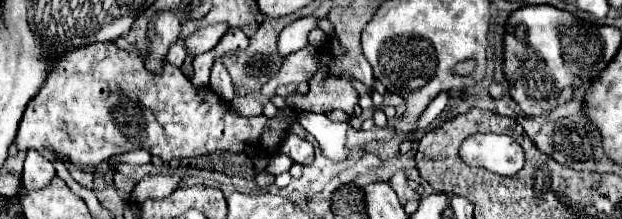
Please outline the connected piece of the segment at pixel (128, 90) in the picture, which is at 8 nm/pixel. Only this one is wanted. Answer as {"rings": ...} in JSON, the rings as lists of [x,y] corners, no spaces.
{"rings":[[[94,43],[82,49],[68,51],[50,71],[46,83],[28,103],[20,129],[16,135],[18,151],[28,151],[36,145],[44,145],[44,155],[58,155],[66,161],[72,161],[80,167],[94,167],[102,161],[108,161],[114,155],[146,149],[150,155],[160,157],[164,163],[172,159],[198,157],[216,151],[244,153],[252,159],[266,159],[266,155],[278,153],[282,141],[288,135],[292,123],[296,123],[298,113],[290,107],[278,109],[276,117],[242,117],[238,115],[228,101],[222,101],[208,85],[194,87],[190,79],[174,65],[166,63],[162,75],[152,75],[144,67],[140,51],[122,51],[112,43]]]}

